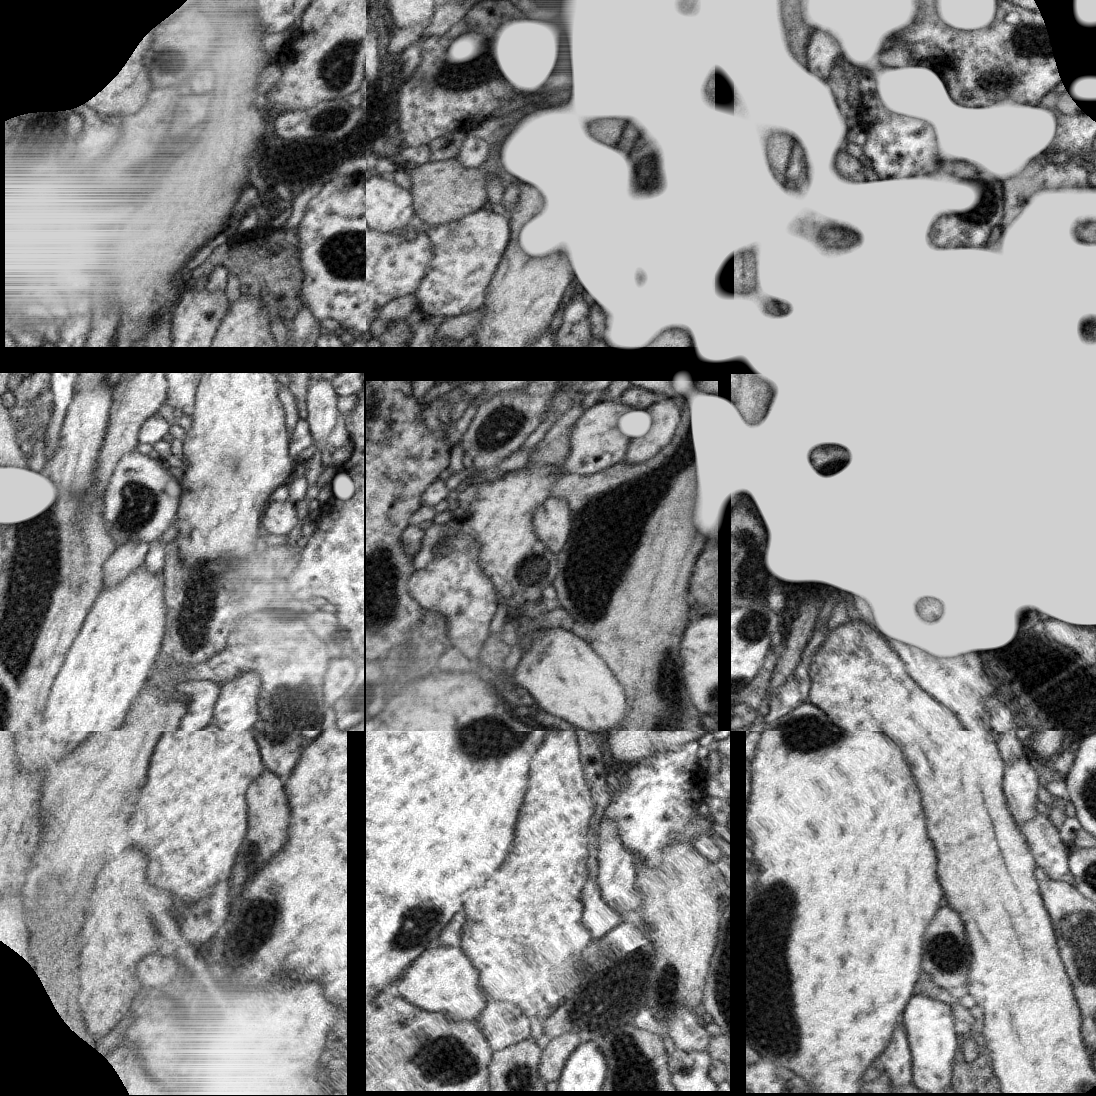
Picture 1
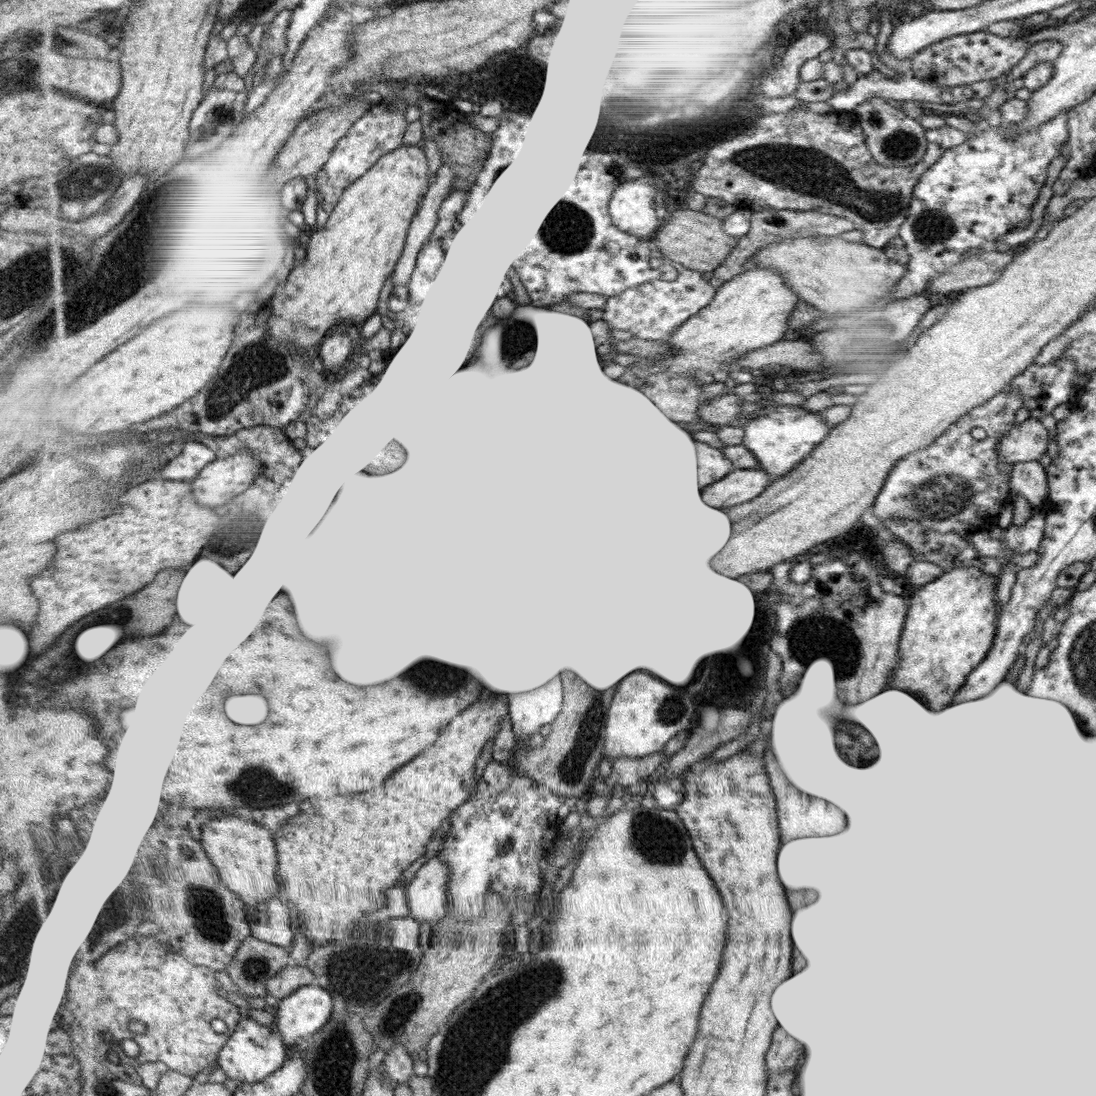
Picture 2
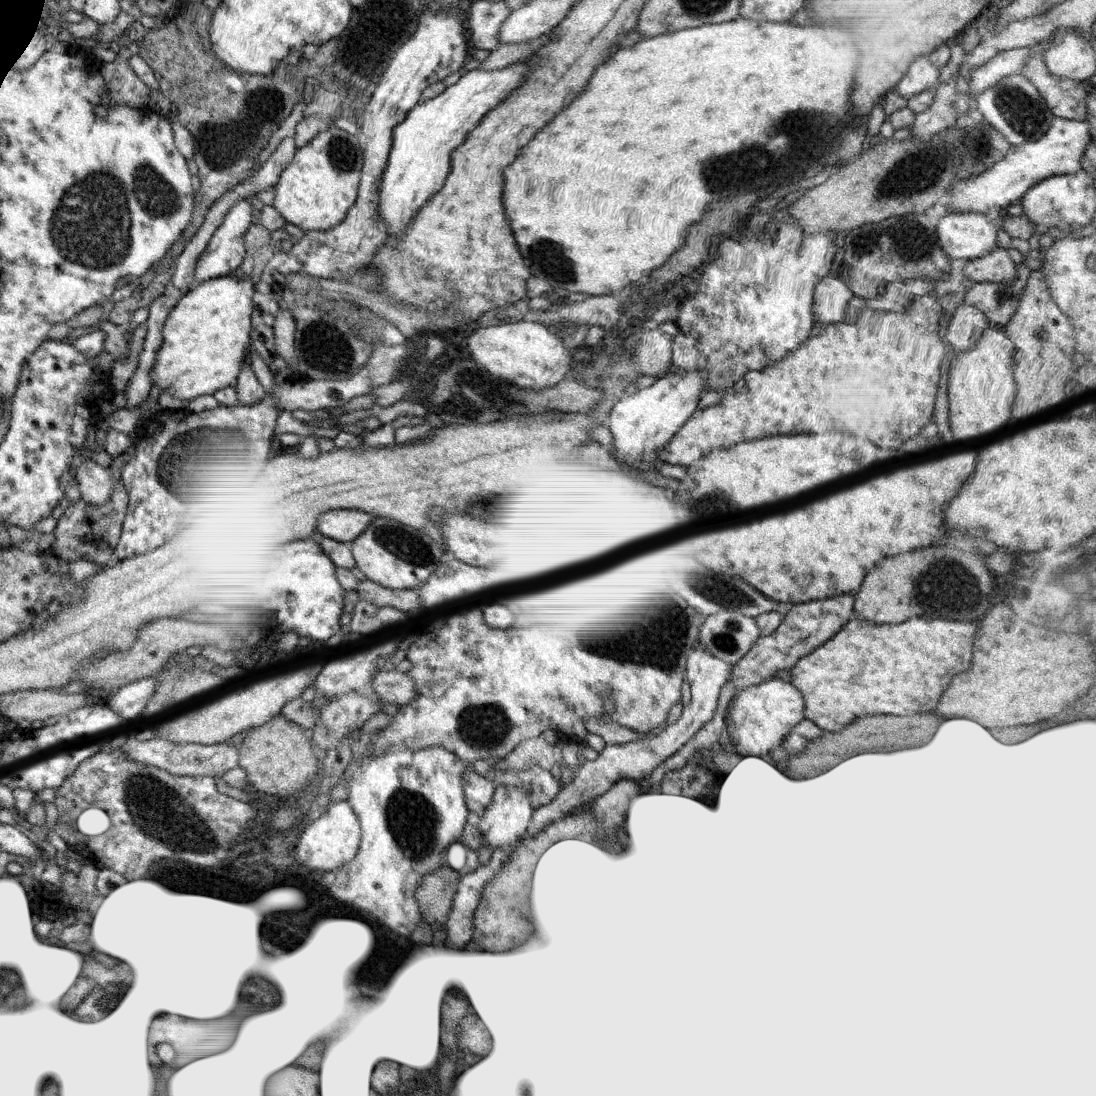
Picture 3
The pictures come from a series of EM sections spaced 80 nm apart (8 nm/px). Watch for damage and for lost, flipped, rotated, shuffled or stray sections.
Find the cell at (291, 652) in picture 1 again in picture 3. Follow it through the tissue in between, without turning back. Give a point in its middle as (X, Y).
(802, 625)

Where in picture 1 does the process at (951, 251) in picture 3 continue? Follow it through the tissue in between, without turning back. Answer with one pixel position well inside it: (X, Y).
(584, 1078)

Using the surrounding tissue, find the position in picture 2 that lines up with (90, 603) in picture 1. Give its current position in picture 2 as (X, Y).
(164, 316)

